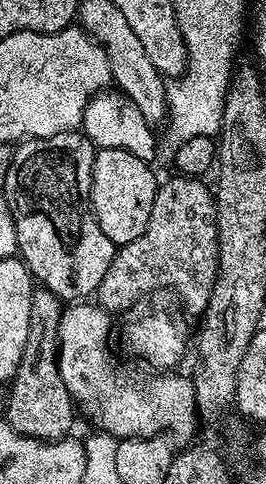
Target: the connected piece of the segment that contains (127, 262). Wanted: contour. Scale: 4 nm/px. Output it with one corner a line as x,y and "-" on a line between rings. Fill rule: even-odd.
172,176
160,183
155,196
155,204
151,204
151,220
147,220
147,228
139,240
131,240
118,249
111,260
111,268
97,288
96,305
110,312
129,310
136,302
144,300
148,294
156,292
160,286
166,286
177,293
179,301
185,305
189,314
204,315
213,285
217,279
217,204
212,189
204,186
197,176

